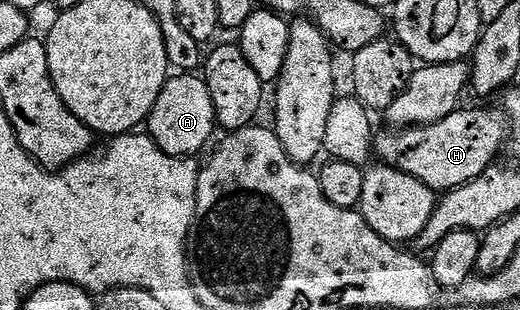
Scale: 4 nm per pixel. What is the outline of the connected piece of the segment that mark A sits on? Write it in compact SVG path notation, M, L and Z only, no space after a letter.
M177 73L165 82L147 120L147 134L163 149L163 153L178 157L197 157L209 143L213 131L218 130L215 117L215 101L211 101L211 89L197 73Z

